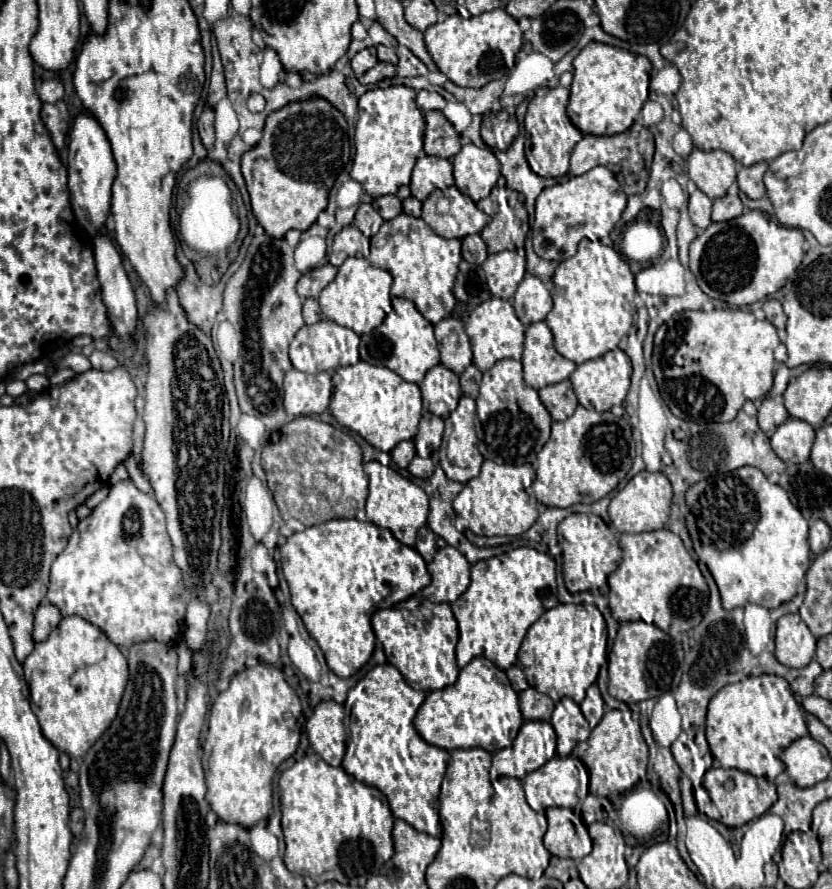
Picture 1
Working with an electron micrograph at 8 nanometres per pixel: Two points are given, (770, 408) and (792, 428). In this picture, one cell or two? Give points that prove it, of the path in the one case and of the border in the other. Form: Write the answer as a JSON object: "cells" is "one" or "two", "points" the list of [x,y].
{"cells":"two","points":[[770,438],[772,437],[772,434],[775,433],[775,431],[777,430],[777,427],[779,427],[779,425],[782,425],[790,416]]}

